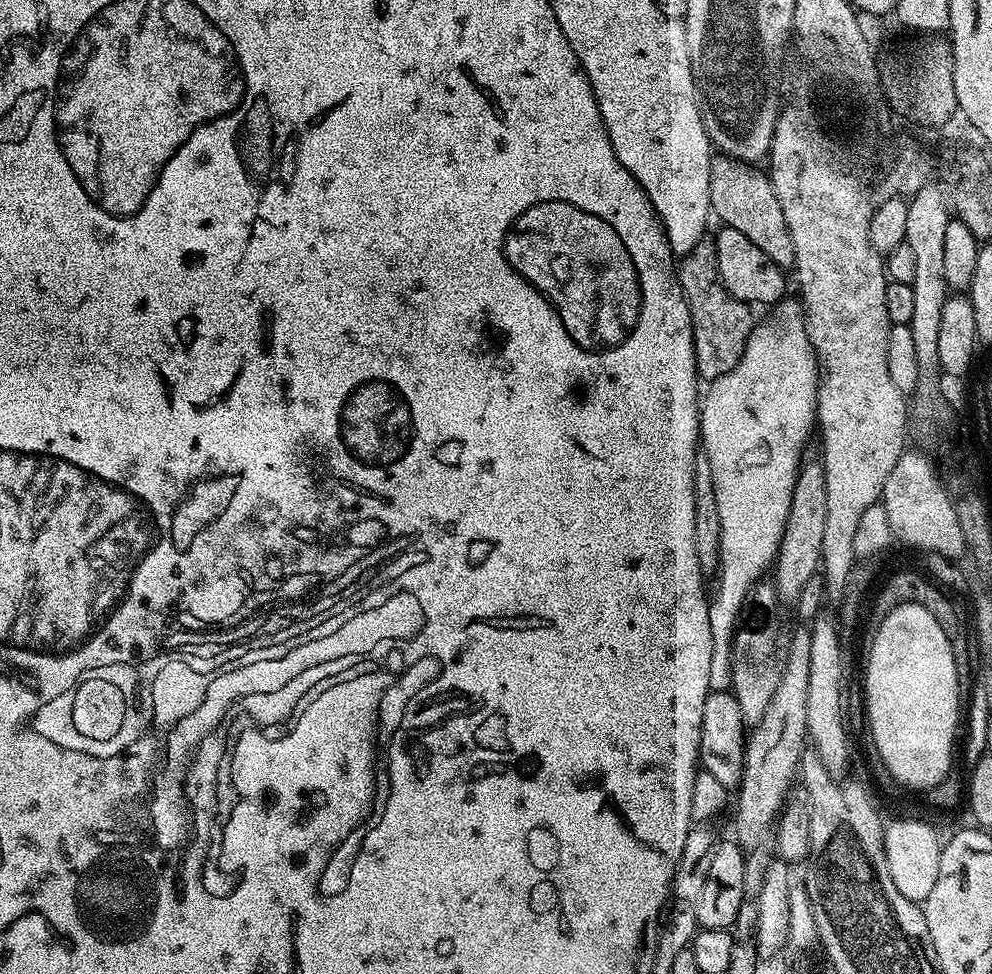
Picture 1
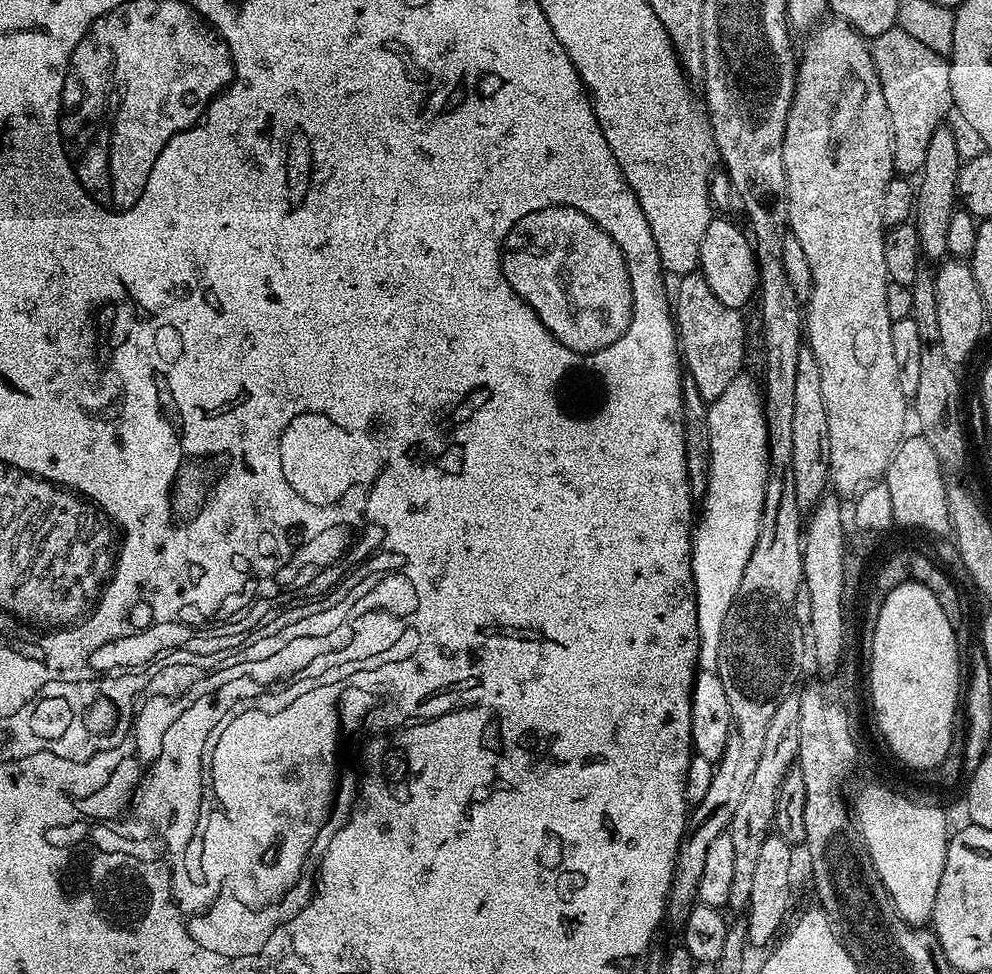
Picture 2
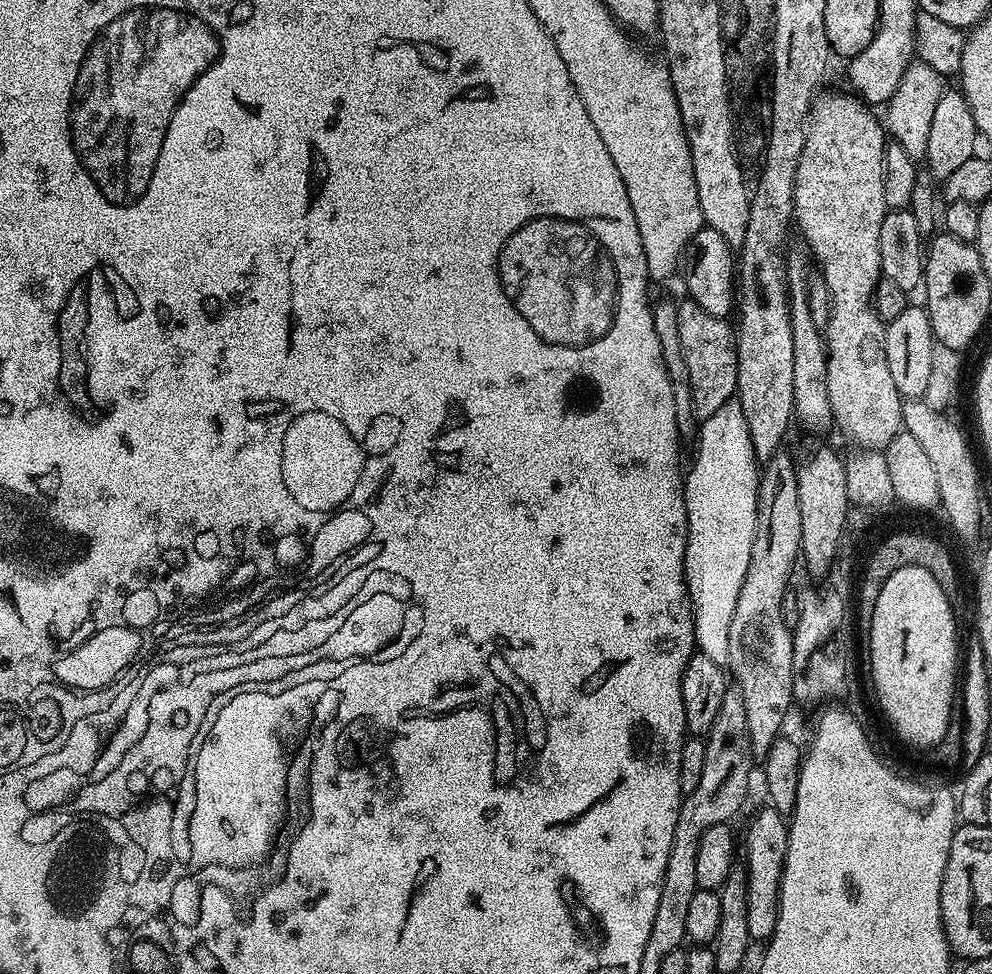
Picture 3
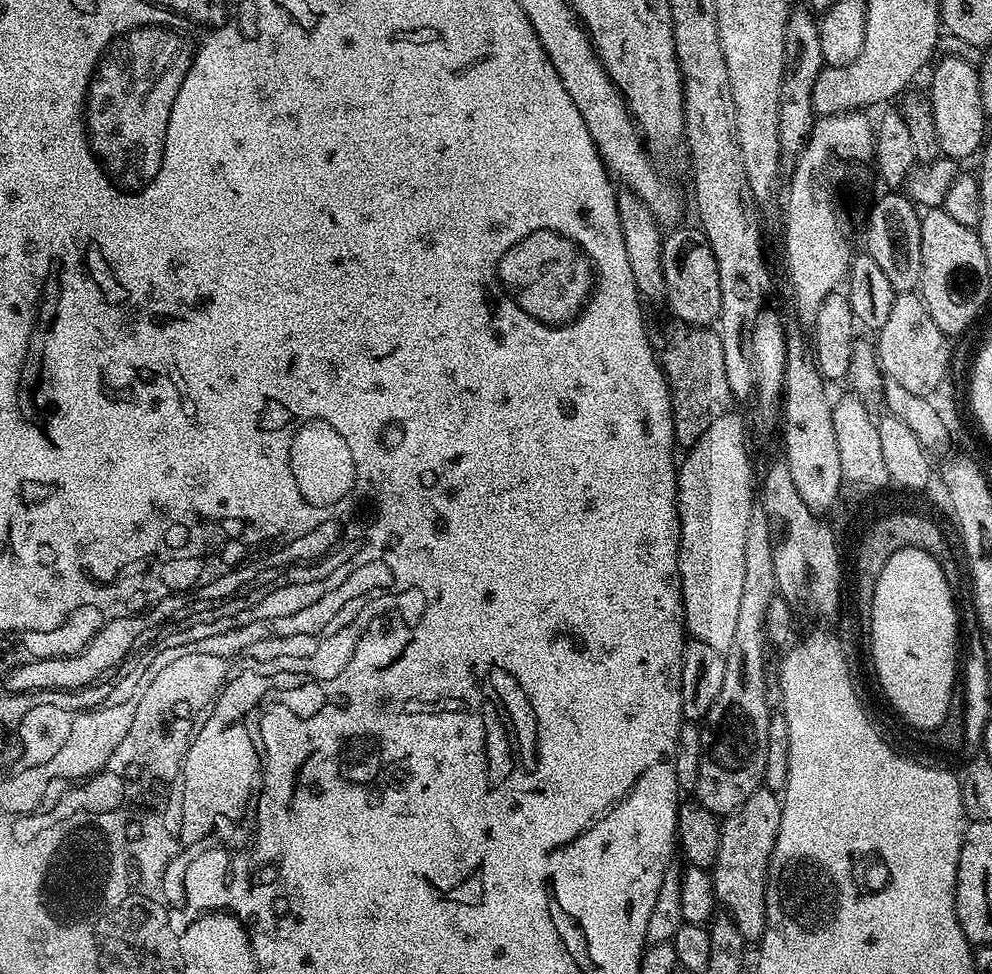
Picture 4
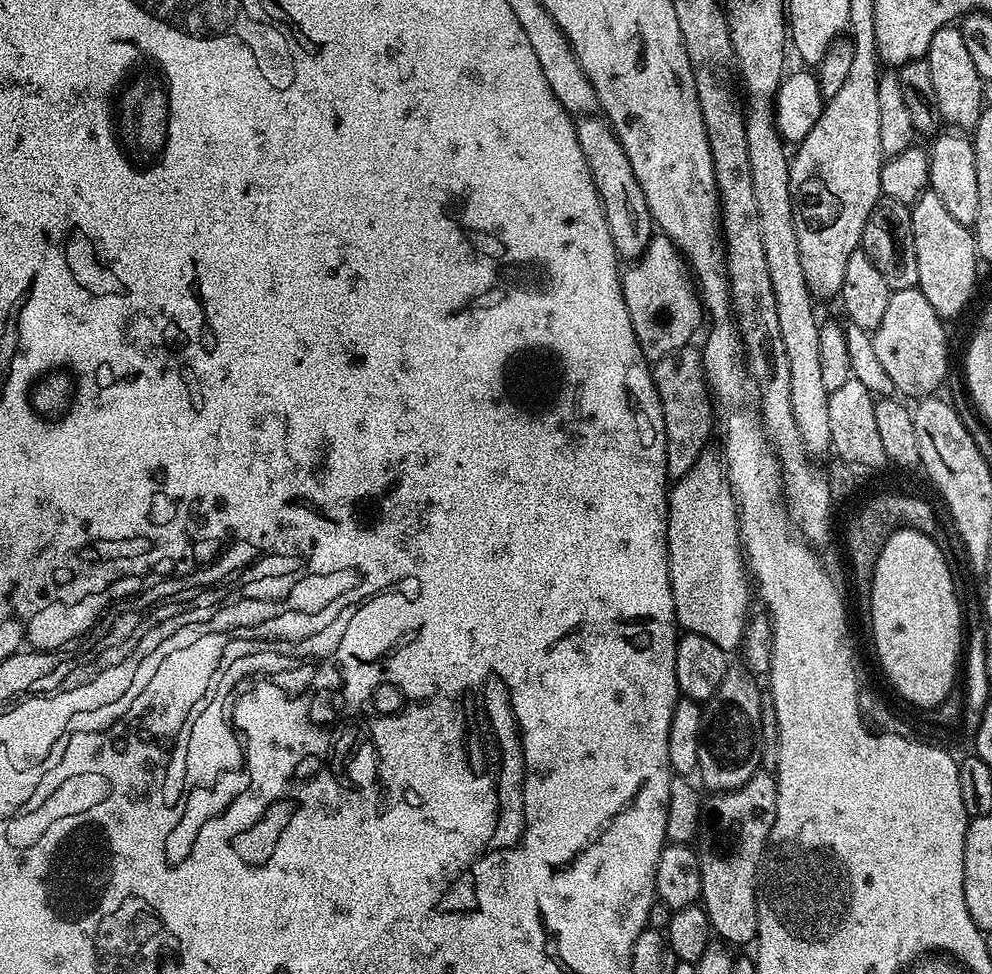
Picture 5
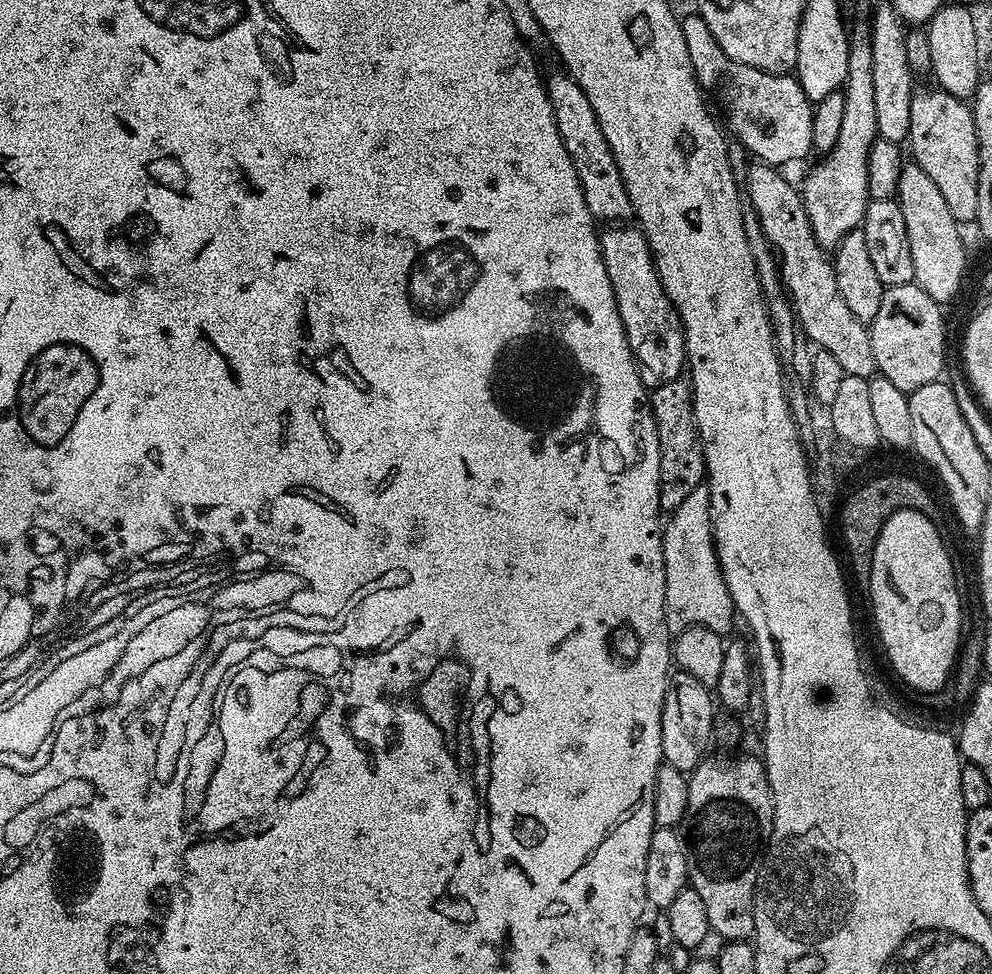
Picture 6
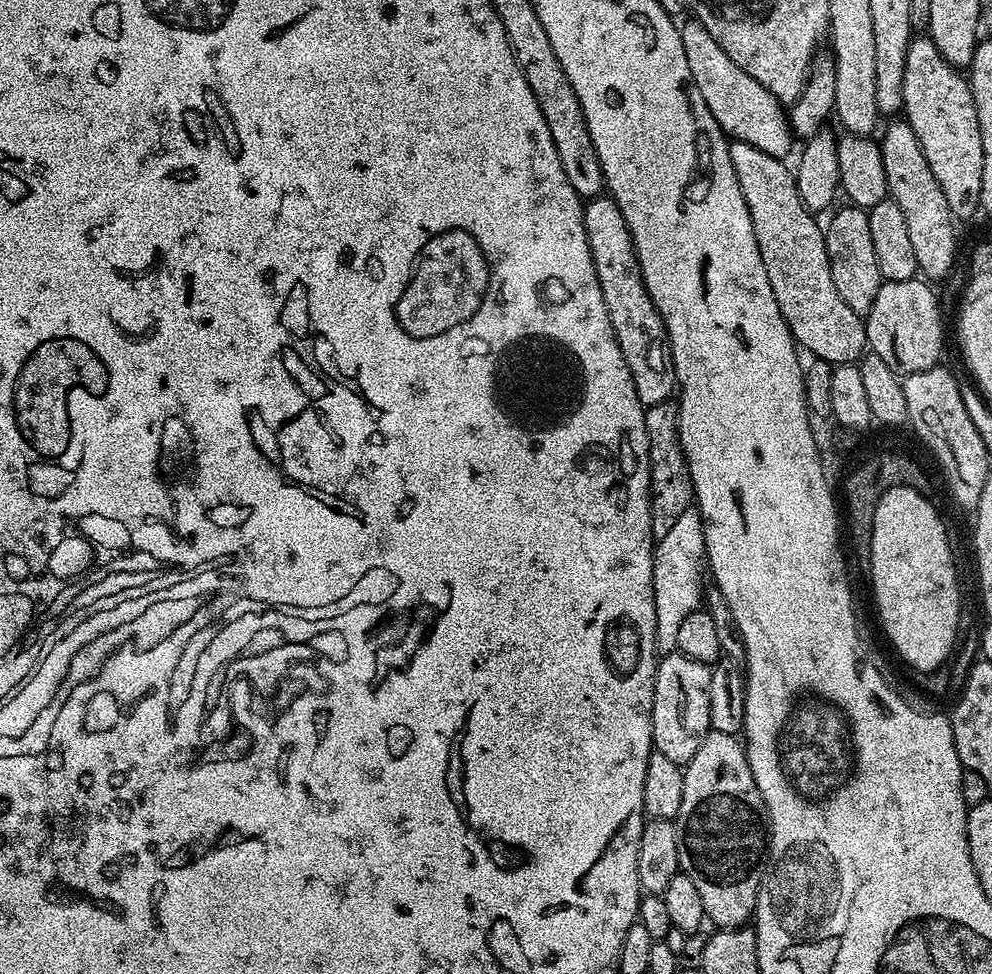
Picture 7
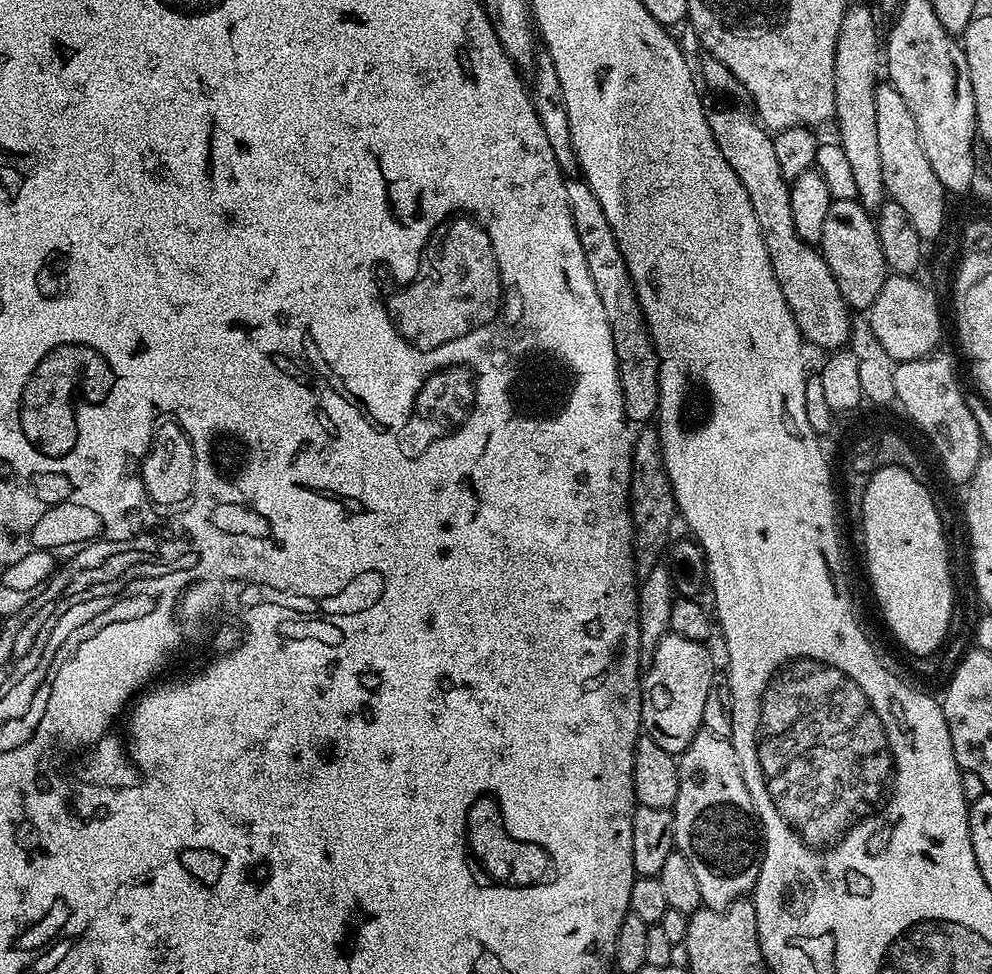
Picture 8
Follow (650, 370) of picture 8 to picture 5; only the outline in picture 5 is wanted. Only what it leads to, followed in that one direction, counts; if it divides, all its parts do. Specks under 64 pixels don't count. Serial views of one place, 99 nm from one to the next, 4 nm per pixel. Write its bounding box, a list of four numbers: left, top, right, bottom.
[620,234,706,362]

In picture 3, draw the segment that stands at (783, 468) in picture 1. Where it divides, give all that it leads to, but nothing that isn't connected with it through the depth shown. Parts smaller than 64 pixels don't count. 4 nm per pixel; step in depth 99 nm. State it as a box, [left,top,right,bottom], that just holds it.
[684,398,760,665]

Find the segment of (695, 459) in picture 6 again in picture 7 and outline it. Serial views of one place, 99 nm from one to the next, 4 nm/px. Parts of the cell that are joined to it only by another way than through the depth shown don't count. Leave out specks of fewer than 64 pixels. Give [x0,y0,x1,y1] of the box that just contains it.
[646,399,694,537]

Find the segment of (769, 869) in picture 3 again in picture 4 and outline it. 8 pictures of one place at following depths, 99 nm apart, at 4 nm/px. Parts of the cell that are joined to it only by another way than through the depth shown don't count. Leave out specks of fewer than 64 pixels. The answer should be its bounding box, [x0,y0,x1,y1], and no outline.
[712,786,781,942]

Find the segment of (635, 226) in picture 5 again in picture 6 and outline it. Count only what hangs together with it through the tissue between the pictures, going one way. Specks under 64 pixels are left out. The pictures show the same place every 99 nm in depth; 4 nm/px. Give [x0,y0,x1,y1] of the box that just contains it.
[546,70,633,222]

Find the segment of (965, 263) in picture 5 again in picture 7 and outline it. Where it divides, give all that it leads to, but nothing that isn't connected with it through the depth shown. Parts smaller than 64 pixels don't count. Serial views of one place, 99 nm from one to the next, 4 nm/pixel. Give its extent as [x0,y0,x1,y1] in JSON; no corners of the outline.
[879,118,957,281]

